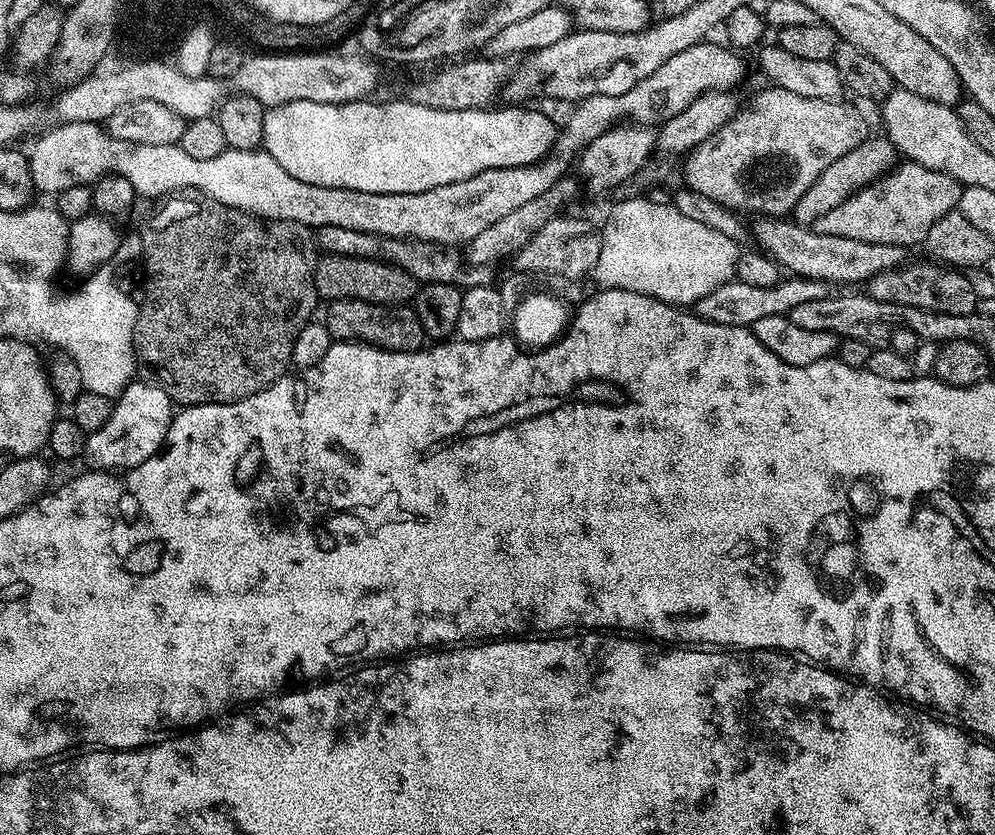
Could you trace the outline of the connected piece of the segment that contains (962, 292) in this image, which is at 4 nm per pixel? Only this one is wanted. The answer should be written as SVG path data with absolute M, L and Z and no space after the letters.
M924 260L918 261L917 264L905 262L899 268L891 268L873 277L867 281L867 295L878 302L899 304L901 308L921 308L927 312L965 316L977 311L978 295L976 296L975 286L964 277L967 275L951 267Z

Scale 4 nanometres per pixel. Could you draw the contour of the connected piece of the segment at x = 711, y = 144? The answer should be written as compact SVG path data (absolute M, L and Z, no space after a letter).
M764 86L749 108L741 107L732 120L687 153L683 183L690 190L706 194L706 198L714 198L714 202L731 208L737 214L752 212L753 217L787 217L806 190L832 162L849 154L850 150L870 136L863 114L844 103L843 99L802 98L802 94L790 94L790 90Z

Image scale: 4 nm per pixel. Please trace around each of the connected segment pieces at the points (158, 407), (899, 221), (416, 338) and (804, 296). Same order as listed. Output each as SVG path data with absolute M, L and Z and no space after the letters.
M133 382L127 384L115 397L112 405L112 413L106 422L98 430L87 433L84 442L83 459L88 460L87 467L92 470L127 470L137 468L142 462L146 462L150 457L156 455L164 446L164 439L168 433L168 427L174 415L174 405L172 399L166 394L166 390L155 382L139 384Z
M900 162L887 175L818 218L814 227L822 234L858 238L858 242L920 246L924 244L926 234L930 234L930 226L934 226L942 214L959 209L961 187L957 180L950 178L950 174L930 170L921 164Z
M334 300L327 307L328 317L323 317L322 322L328 327L333 341L373 344L376 348L391 352L418 352L425 347L424 327L415 307L375 304L361 300Z
M802 276L782 278L774 286L746 286L746 282L733 278L696 301L694 311L703 320L746 328L758 322L758 318L787 316L794 306L802 306L802 302L818 302L818 298L826 298L829 294L829 285L821 280L806 280Z

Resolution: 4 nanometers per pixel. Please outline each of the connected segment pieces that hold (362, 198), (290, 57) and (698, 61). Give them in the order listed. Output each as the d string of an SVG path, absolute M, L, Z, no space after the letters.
M70 122L69 124L57 124L49 127L47 130L41 131L35 137L36 145L33 146L32 152L27 153L28 157L28 173L32 176L32 187L37 193L49 192L55 194L62 190L70 190L70 186L82 186L87 184L89 186L96 183L101 176L121 176L126 178L126 182L130 182L130 186L134 186L137 197L144 198L144 196L160 196L159 198L167 197L169 194L180 194L185 190L191 190L193 193L201 196L209 196L212 200L222 202L231 208L237 208L243 212L251 212L253 216L263 216L266 220L289 220L290 222L302 222L306 227L313 230L321 228L322 226L343 226L349 230L366 230L366 234L378 234L386 238L402 238L403 240L425 240L426 242L438 242L439 244L451 244L453 246L467 245L468 241L473 240L476 235L482 234L482 230L486 230L486 226L490 226L490 222L498 222L498 218L502 218L505 214L510 214L514 210L518 210L518 206L523 206L526 202L538 198L538 194L542 194L546 190L550 190L552 180L546 178L545 180L511 180L509 169L507 168L491 168L490 170L482 170L482 174L474 174L474 178L466 178L462 182L450 182L446 186L434 186L434 190L422 190L421 192L403 192L402 194L378 194L377 192L363 192L362 190L350 190L349 188L327 188L326 186L314 186L302 182L298 178L294 178L294 174L290 174L286 170L282 170L282 166L278 166L276 159L263 150L234 150L233 148L225 148L222 154L218 154L218 158L190 158L190 154L186 154L186 150L182 150L179 144L171 144L170 146L142 146L141 144L131 144L130 142L122 142L118 138L114 138L107 130L102 130L100 124L87 124L86 122Z
M317 50L307 54L256 54L249 55L241 69L230 79L231 86L237 93L258 98L258 102L265 106L289 104L299 100L322 102L323 104L349 104L355 100L367 100L373 94L376 83L380 80L380 72L375 68L367 55L339 56L336 50Z
M712 43L695 44L690 46L690 50L682 50L682 54L674 54L674 58L662 62L662 66L658 66L650 78L642 78L642 82L636 84L635 123L659 126L685 110L699 95L708 91L736 88L735 84L744 76L744 60L740 57L743 55L723 43Z

